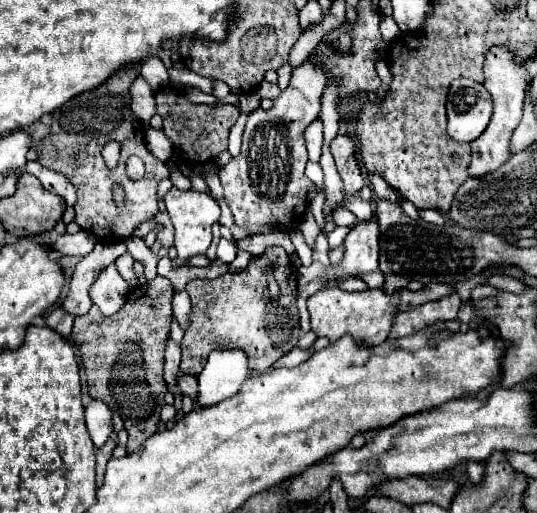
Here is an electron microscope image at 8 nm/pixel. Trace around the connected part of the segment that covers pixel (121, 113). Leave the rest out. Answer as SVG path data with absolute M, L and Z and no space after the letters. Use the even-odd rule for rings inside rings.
M129 65L115 75L111 75L103 85L99 85L93 91L85 91L71 101L67 101L63 107L53 111L53 125L51 133L41 141L37 147L39 151L39 163L51 171L57 171L65 175L77 189L77 203L75 207L75 223L83 229L93 233L99 241L109 239L127 239L137 229L137 225L155 219L159 213L157 207L157 185L161 179L169 177L169 171L165 163L161 163L153 153L145 147L145 133L143 123L131 113L129 109L129 85L135 81L135 65ZM107 141L121 143L121 161L115 171L109 171L103 163L101 149ZM129 155L139 155L145 163L145 177L139 181L131 181L131 189L127 187L127 193L131 193L131 201L125 201L121 209L115 207L111 199L111 187L115 181L127 181L125 179L125 161Z

